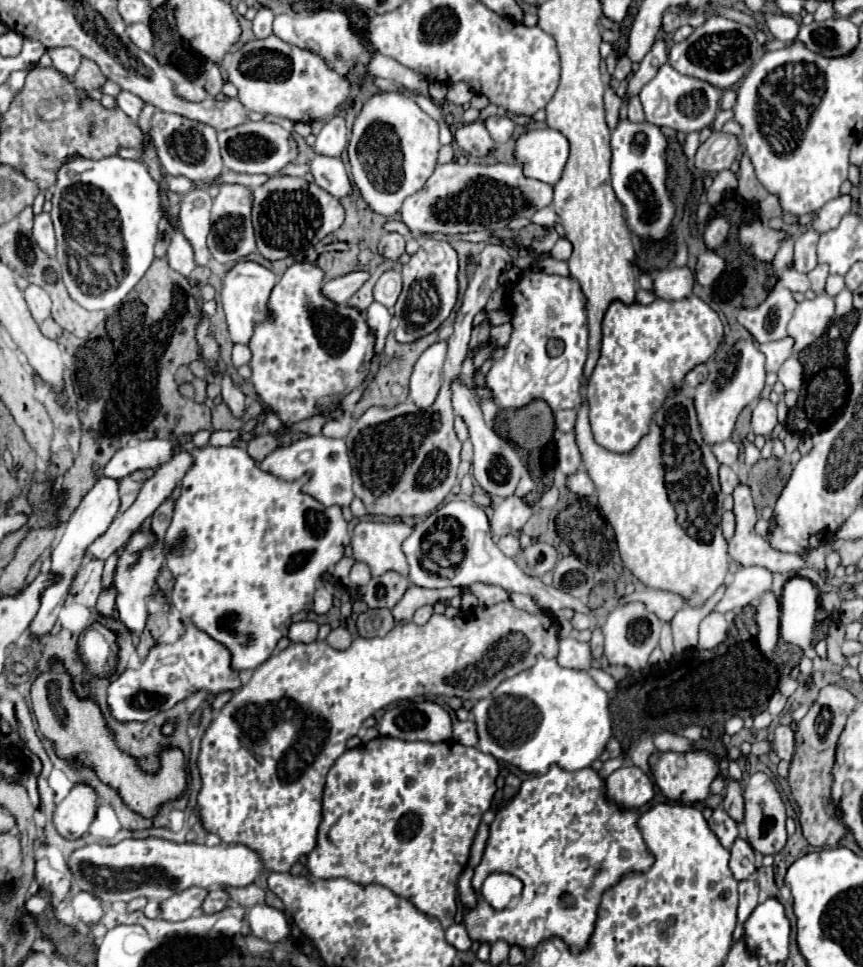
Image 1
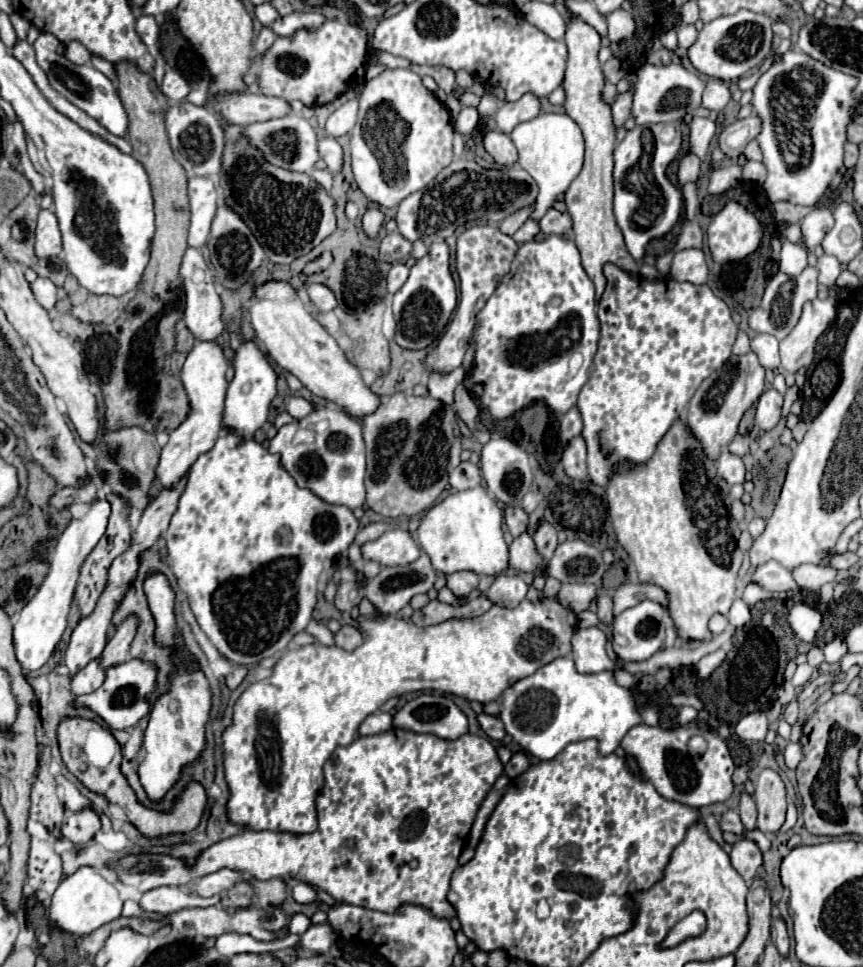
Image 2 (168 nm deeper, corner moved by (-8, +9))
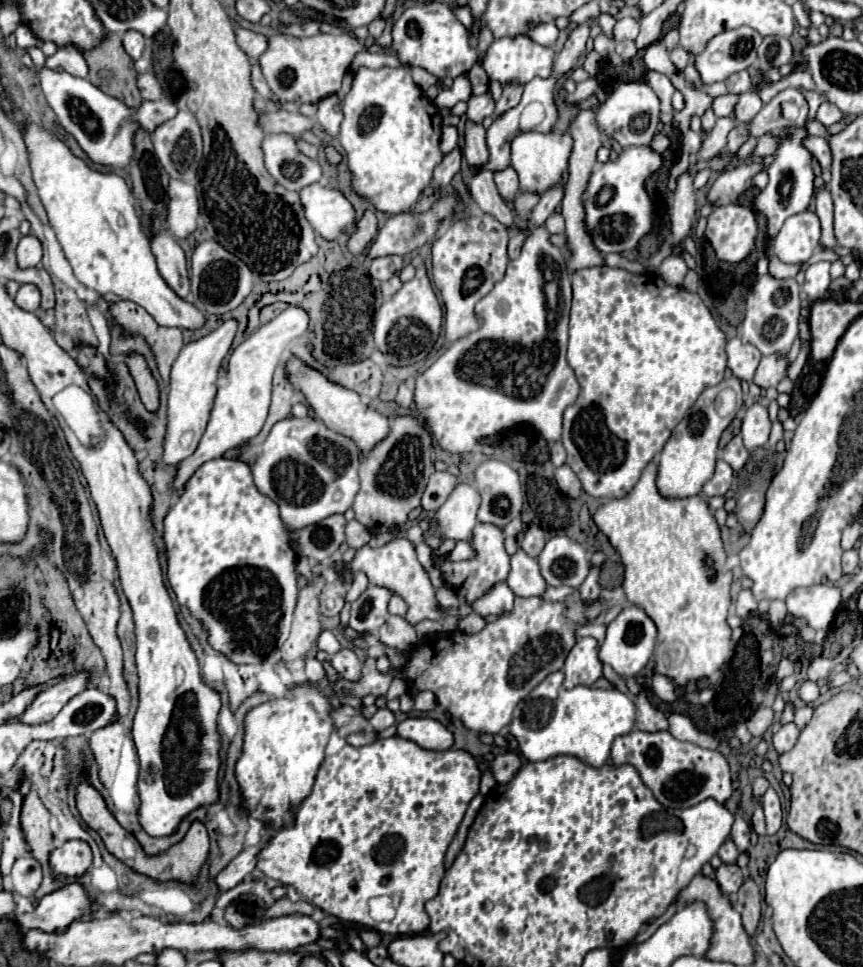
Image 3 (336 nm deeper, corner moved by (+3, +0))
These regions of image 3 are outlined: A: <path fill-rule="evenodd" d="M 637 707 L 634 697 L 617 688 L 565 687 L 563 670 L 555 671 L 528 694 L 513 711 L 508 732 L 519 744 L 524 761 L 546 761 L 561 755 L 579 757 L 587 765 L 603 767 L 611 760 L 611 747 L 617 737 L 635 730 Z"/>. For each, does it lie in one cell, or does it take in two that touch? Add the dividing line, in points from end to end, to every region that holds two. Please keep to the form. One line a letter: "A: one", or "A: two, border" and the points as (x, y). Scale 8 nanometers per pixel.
A: one

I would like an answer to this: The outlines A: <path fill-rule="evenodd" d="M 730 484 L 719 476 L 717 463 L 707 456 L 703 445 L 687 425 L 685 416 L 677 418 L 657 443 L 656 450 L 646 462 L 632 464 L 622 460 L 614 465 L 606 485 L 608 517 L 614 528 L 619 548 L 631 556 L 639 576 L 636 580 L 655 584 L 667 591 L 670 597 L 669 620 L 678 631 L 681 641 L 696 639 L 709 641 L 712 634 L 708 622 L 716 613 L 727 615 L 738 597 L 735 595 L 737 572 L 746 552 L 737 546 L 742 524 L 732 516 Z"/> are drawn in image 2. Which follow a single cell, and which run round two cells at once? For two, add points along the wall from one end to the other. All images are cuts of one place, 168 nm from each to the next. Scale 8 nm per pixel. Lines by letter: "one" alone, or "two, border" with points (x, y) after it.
A: one

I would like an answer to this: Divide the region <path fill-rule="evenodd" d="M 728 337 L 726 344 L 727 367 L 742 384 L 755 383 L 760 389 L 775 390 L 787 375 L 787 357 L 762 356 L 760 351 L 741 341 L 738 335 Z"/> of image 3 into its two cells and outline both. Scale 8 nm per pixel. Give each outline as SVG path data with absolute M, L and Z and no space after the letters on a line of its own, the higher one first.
M736 334L733 336L734 339L728 337L726 344L727 367L732 370L733 377L749 385L763 356L754 345L744 343Z
M763 356L753 374L751 383L755 383L760 389L775 390L778 383L787 375L787 357Z

